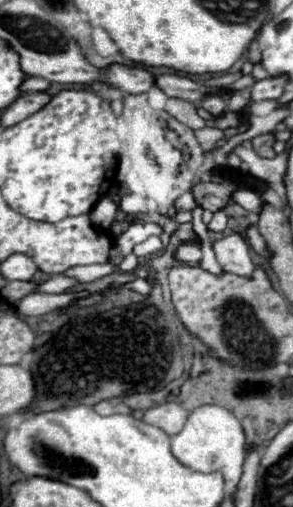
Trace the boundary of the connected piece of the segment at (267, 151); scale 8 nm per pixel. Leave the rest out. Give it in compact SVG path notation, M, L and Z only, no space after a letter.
M271 133L255 137L251 143L253 143L253 149L255 149L255 153L257 153L257 155L261 155L261 157L273 157L273 155L275 155L275 151L273 151L275 137L273 137Z

